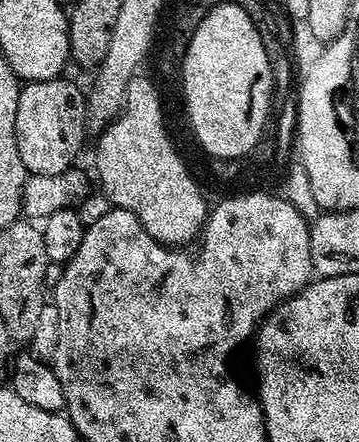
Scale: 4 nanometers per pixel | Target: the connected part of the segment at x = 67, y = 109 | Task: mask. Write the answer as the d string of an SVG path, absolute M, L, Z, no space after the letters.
M68 77L46 81L25 82L18 97L16 114L16 140L18 157L29 175L60 174L77 161L76 154L84 147L88 130L88 101L83 90L79 91Z

